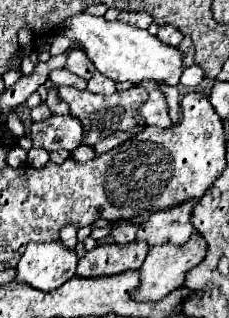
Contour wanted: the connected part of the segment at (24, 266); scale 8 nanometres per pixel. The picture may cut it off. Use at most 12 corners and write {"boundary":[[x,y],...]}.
{"boundary":[[60,239],[30,243],[16,271],[40,291],[76,273],[78,255]]}

